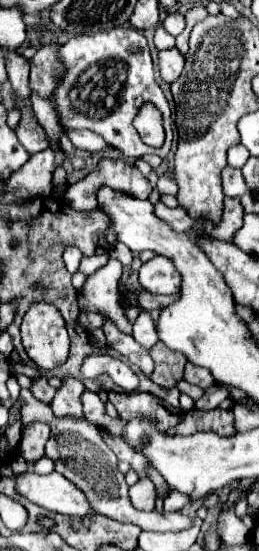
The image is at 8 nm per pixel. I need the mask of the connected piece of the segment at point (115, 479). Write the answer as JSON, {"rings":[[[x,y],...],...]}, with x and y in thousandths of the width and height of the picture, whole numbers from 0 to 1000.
{"rings":[[[108,706],[77,710],[77,728],[85,728],[77,735],[85,760],[178,764],[193,771],[201,789],[193,800],[178,804],[178,829],[193,829],[216,844],[216,855],[239,858],[255,869],[270,869],[293,884],[309,884],[332,895],[332,902],[347,906],[371,902],[371,920],[363,920],[371,931],[471,949],[517,949],[556,964],[703,964],[741,956],[741,942],[703,931],[641,931],[641,935],[610,927],[564,931],[510,920],[494,902],[494,880],[479,873],[479,862],[456,855],[456,833],[432,822],[432,815],[394,800],[371,771],[278,757],[247,757],[247,760],[208,757],[193,735],[131,724]]]}

